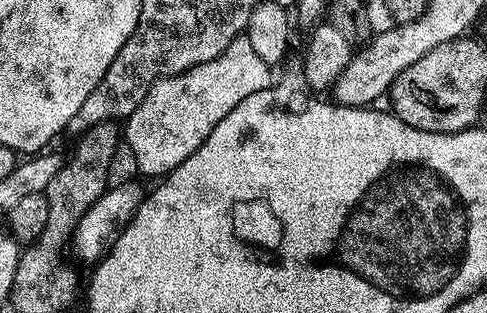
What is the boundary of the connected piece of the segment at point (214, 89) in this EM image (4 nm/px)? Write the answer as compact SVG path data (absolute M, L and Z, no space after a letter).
M242 34L236 36L231 46L227 46L227 50L223 50L219 58L189 68L186 72L180 72L178 76L168 76L155 82L151 90L147 90L147 98L139 102L137 109L123 124L123 140L131 146L131 151L135 154L138 173L142 177L164 178L175 170L175 166L187 162L187 158L191 158L191 154L195 154L195 150L203 146L207 134L211 134L211 130L215 130L215 126L219 126L219 122L223 122L223 118L227 118L227 114L231 114L231 110L235 110L235 106L239 106L243 98L273 87L273 72L271 65L255 54L247 36Z

